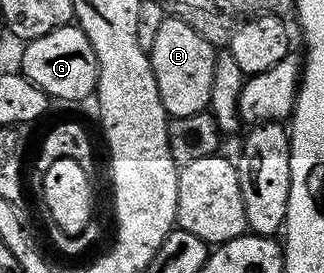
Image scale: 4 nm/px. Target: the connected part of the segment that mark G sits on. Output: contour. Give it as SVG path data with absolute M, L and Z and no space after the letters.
M76 25L60 27L43 37L35 37L24 44L21 51L20 74L31 80L38 89L44 91L50 100L66 99L73 103L85 99L97 90L97 58L87 33Z

